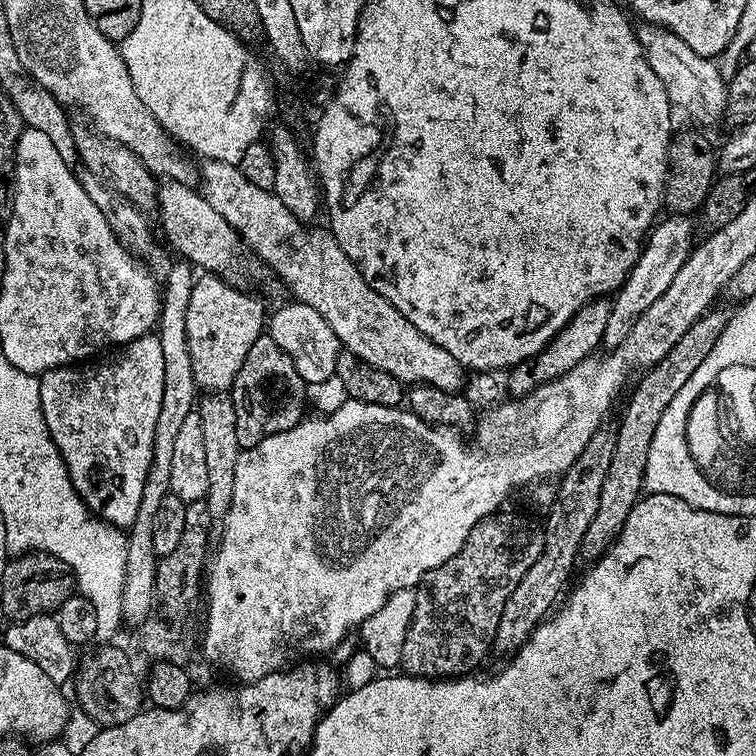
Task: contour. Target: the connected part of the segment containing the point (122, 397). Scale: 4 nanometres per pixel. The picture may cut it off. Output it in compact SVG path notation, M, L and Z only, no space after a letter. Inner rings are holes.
M156 334L139 336L123 345L121 352L124 353L113 360L101 359L99 362L80 362L75 366L52 368L43 373L39 381L42 414L46 418L50 438L64 459L74 490L84 499L93 517L114 528L127 530L138 518L142 492L152 470L158 414L162 411L162 389L166 383L166 365L162 359L162 342Z

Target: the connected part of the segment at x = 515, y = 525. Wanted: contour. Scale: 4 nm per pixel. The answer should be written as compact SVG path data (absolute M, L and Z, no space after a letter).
M505 510L497 511L495 514L487 516L485 520L479 520L474 528L470 530L470 534L466 538L462 550L458 554L454 554L454 558L442 562L442 566L430 570L420 580L418 587L415 589L416 605L414 606L413 616L411 620L408 621L405 640L402 642L399 667L403 669L407 675L423 676L426 680L455 678L471 673L473 669L475 669L472 667L474 667L484 655L489 655L492 639L495 638L496 631L498 630L498 618L502 618L502 606L506 606L510 594L514 594L514 586L518 586L518 582L522 582L522 574L526 574L530 570L530 566L534 566L535 560L538 559L538 554L542 554L542 546L544 545L544 529L539 523L535 524L532 520L523 520L522 517L515 516L512 512L504 511Z

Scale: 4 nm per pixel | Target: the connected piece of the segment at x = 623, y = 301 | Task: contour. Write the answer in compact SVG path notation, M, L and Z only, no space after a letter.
M668 214L648 233L638 262L632 267L620 291L611 297L612 309L610 318L606 318L606 330L602 341L605 349L617 348L630 334L630 330L634 330L634 322L638 322L640 315L650 306L654 306L654 302L658 302L658 298L662 298L666 290L670 290L674 277L678 270L682 270L694 247L692 220L693 217L688 214Z

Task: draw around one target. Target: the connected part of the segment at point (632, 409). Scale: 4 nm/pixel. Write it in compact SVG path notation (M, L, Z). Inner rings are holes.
M719 306L699 316L678 338L674 350L662 358L662 362L652 365L639 377L640 382L631 389L632 397L628 400L628 405L624 408L624 417L620 420L620 428L615 429L616 445L614 446L614 459L610 462L610 470L606 473L606 482L602 482L602 495L598 497L598 510L594 513L594 518L590 521L590 526L586 529L586 534L582 534L580 543L579 559L587 562L599 561L600 557L613 547L618 533L624 531L626 518L632 516L632 511L637 500L641 499L642 489L645 487L644 472L647 470L647 458L650 455L650 444L654 440L654 432L661 421L662 412L666 406L670 406L674 394L682 390L682 385L706 362L706 354L714 350L714 342L722 338L722 330L730 322L733 313Z

